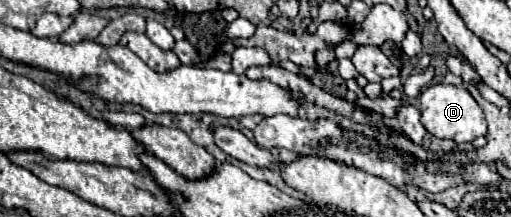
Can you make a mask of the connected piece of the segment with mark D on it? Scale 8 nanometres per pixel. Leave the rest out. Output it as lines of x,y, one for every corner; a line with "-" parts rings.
454,84
426,86
420,92
420,112
424,128
436,138
448,138
462,144
462,142
472,142
474,138
486,134
484,110
464,86
454,86

